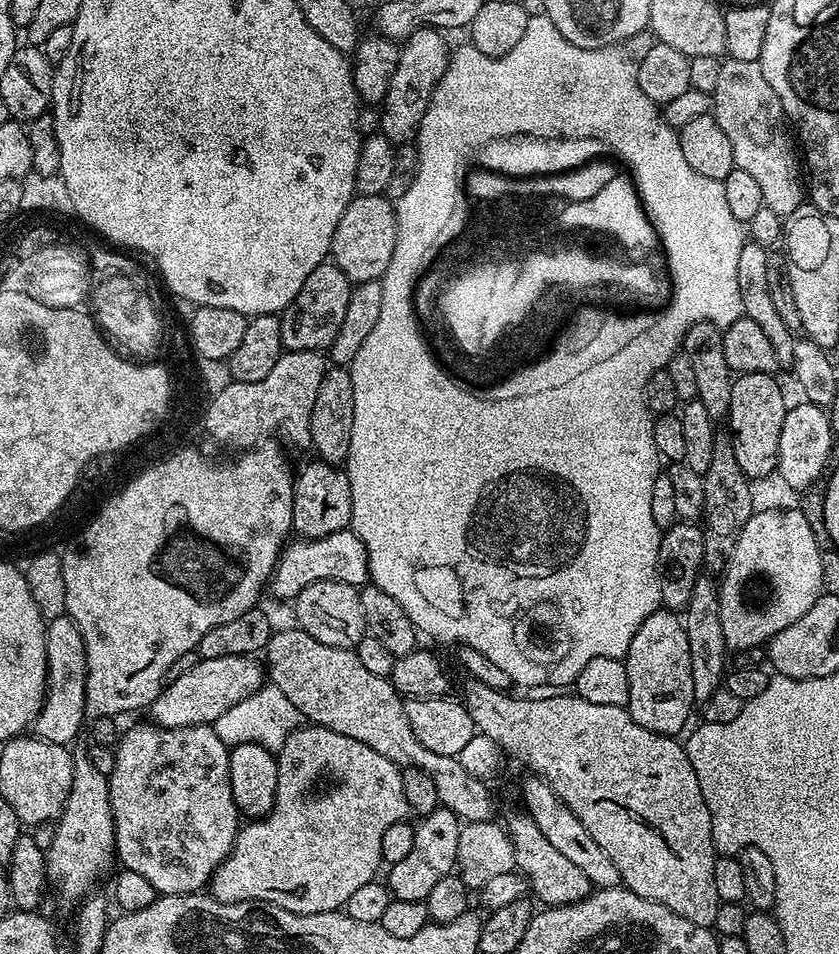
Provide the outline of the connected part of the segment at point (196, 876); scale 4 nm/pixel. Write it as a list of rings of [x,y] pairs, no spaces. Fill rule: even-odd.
[[[145,722],[137,728],[132,728],[128,733],[119,737],[114,753],[116,761],[114,770],[108,777],[110,786],[110,806],[112,807],[112,821],[116,827],[116,856],[124,868],[134,870],[134,874],[142,874],[150,886],[161,896],[189,896],[191,892],[200,892],[209,887],[212,876],[222,867],[224,859],[230,854],[236,836],[242,827],[240,811],[236,809],[234,794],[230,790],[230,762],[228,754],[230,748],[218,738],[215,727],[207,724],[191,724],[181,728],[162,728],[158,724]]]

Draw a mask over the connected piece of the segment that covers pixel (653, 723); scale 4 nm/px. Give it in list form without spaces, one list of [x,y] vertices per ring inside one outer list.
[[[663,606],[657,608],[642,626],[638,626],[638,634],[634,634],[634,642],[630,642],[630,650],[623,661],[630,678],[630,698],[626,707],[632,720],[663,736],[683,733],[689,727],[688,715],[697,703],[694,678],[690,674],[690,642],[686,642],[683,619],[675,611]]]

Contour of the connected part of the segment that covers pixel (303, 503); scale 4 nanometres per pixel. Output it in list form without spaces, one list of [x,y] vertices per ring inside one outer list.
[[[319,458],[297,471],[292,485],[292,530],[306,540],[326,538],[326,534],[340,532],[352,522],[350,478],[343,467],[328,464]]]

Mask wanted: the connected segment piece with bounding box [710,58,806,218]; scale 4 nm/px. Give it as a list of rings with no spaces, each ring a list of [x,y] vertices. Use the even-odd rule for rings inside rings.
[[[725,59],[722,74],[710,95],[710,115],[718,122],[718,126],[722,126],[726,138],[730,138],[730,150],[734,150],[736,167],[746,170],[746,174],[758,181],[764,207],[774,210],[774,214],[781,218],[798,210],[806,200],[802,160],[790,135],[784,111],[778,102],[778,94],[774,94],[770,82],[766,82],[766,74],[762,74],[759,60],[742,62]]]

